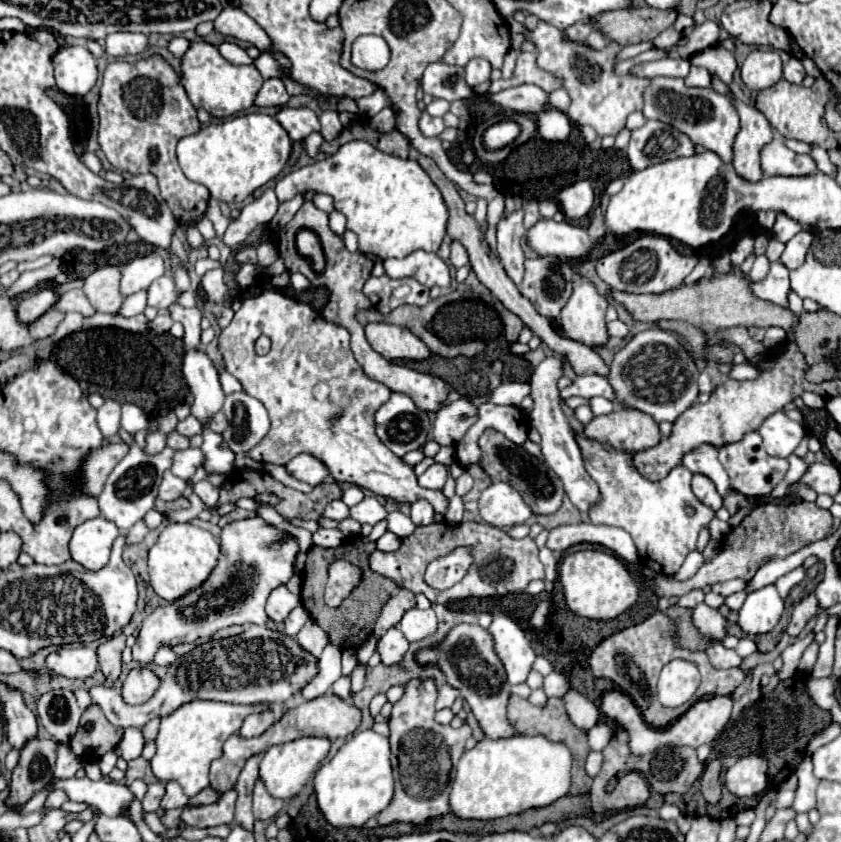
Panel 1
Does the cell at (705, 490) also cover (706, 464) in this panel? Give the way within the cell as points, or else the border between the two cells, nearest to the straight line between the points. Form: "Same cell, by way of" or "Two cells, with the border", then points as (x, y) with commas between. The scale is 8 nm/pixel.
Two cells, with the border (693, 475), (704, 475), (706, 478), (709, 478), (714, 483), (721, 499), (724, 500)

